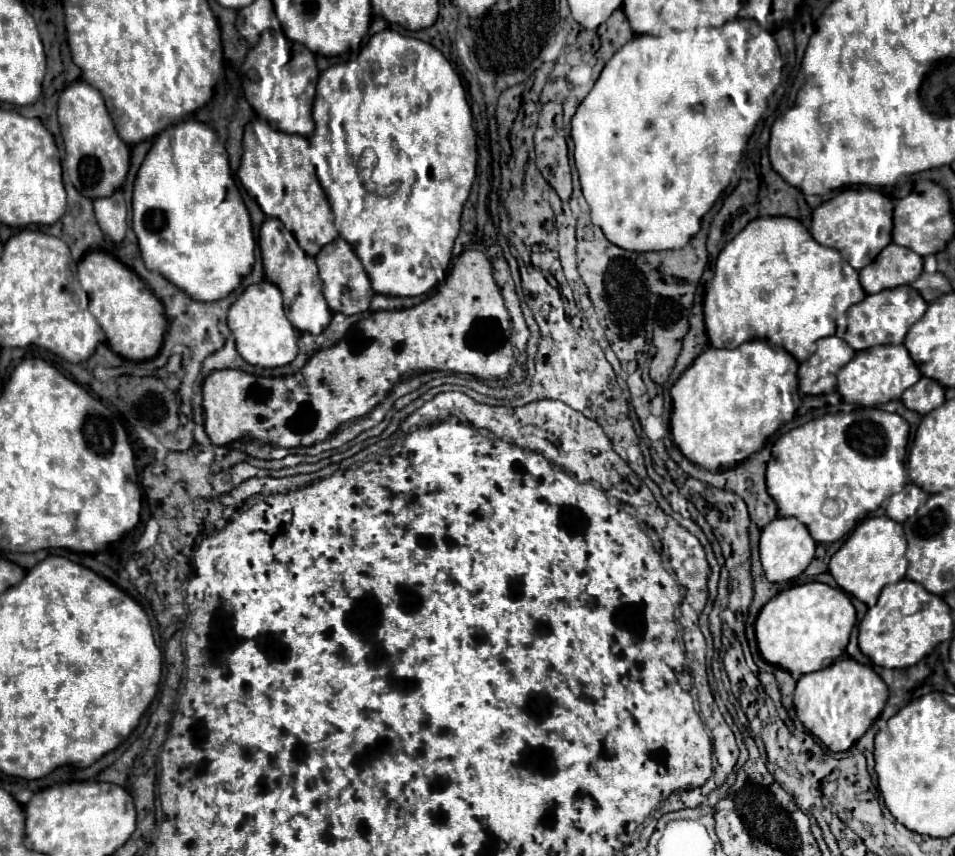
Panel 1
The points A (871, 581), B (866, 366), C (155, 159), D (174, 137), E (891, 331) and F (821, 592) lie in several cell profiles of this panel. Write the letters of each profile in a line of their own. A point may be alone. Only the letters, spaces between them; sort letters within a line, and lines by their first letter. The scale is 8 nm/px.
A
B
C D
E
F

